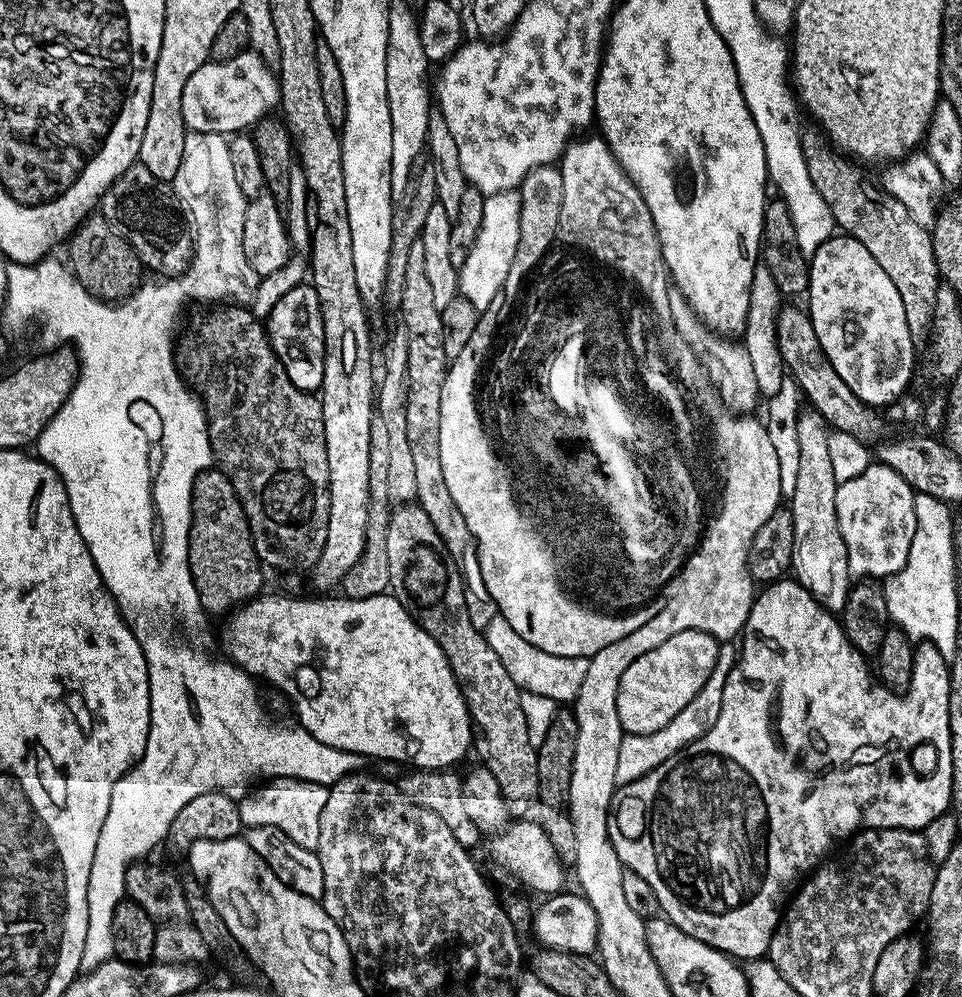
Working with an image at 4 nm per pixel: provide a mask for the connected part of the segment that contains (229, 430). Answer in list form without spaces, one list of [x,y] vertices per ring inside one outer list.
[[[220,306],[217,308],[220,309],[210,313],[205,320],[200,316],[195,318],[190,328],[190,336],[193,340],[188,346],[188,372],[186,368],[187,379],[204,406],[204,417],[208,423],[208,441],[212,447],[215,467],[219,468],[222,474],[226,474],[226,478],[230,478],[230,482],[242,502],[242,510],[246,514],[248,525],[252,531],[252,545],[261,565],[267,566],[269,569],[271,569],[270,567],[281,568],[284,572],[296,572],[299,568],[310,570],[318,562],[319,555],[322,554],[323,546],[326,544],[326,536],[330,532],[330,470],[326,462],[326,434],[322,422],[322,406],[311,391],[299,389],[298,386],[294,386],[293,382],[290,382],[278,354],[271,346],[271,338],[268,336],[263,319],[260,321],[248,309],[248,306]]]

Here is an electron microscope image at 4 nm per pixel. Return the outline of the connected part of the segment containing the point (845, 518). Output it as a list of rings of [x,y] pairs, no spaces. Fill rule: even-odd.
[[[879,462],[869,463],[858,478],[842,482],[836,490],[836,513],[842,542],[846,542],[848,575],[852,578],[871,578],[880,582],[893,576],[910,554],[916,519],[914,502],[917,493],[894,469]]]

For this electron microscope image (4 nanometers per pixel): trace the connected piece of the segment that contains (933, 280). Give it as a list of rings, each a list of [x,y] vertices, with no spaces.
[[[805,127],[800,133],[806,170],[810,170],[810,182],[818,194],[826,198],[826,206],[830,206],[836,228],[843,235],[862,242],[862,246],[874,254],[874,262],[878,262],[878,266],[886,270],[890,282],[894,282],[906,310],[906,326],[910,326],[913,344],[927,345],[932,334],[934,298],[942,283],[934,258],[931,231],[916,222],[902,202],[889,196],[882,187],[872,185],[867,174],[859,168],[861,165],[851,164],[848,161],[851,159],[841,155],[823,131],[813,128]]]

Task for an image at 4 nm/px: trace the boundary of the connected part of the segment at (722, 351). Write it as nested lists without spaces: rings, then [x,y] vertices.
[[[675,286],[670,287],[670,316],[678,334],[708,369],[709,378],[715,385],[715,391],[724,399],[724,404],[733,412],[755,413],[756,403],[761,403],[762,397],[758,390],[758,381],[754,378],[750,354],[746,354],[743,343],[739,339],[722,336],[710,326],[706,326],[706,322],[702,322],[702,318],[690,306],[686,294]]]

